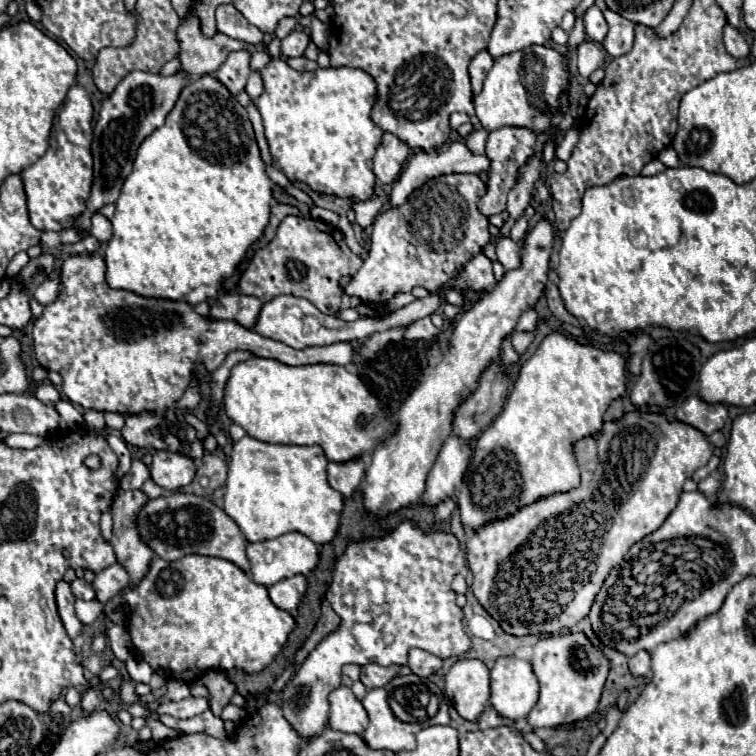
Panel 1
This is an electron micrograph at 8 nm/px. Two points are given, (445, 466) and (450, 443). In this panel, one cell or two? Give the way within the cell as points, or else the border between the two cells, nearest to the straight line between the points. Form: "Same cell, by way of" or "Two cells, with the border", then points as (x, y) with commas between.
Same cell, by way of (451, 455)

